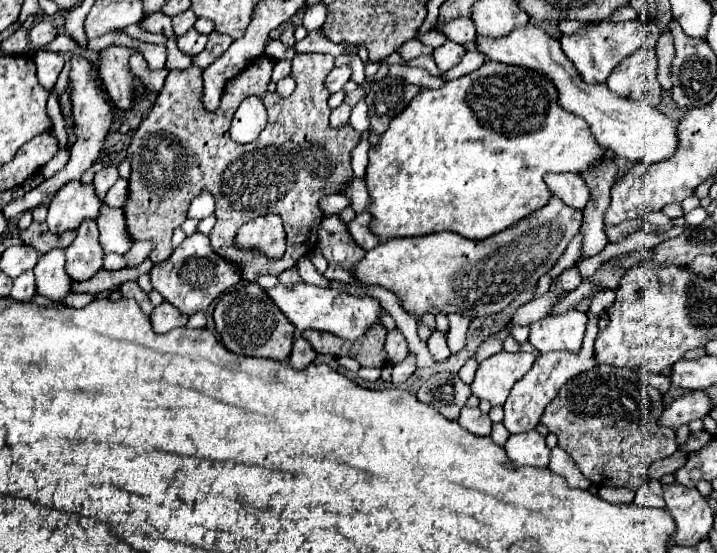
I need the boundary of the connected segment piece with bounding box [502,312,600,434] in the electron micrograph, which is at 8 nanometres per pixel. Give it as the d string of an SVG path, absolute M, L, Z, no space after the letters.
M586 312L588 316L588 324L586 324L586 338L584 338L584 344L582 344L582 350L578 354L568 354L568 352L552 352L552 354L544 354L544 356L538 356L536 358L536 364L532 366L532 370L520 378L506 404L504 404L504 426L510 434L516 434L516 432L528 432L532 428L538 426L540 422L540 416L544 414L544 408L550 404L552 398L556 398L556 392L562 384L566 384L570 380L570 376L576 376L580 372L586 372L588 368L596 366L598 362L594 360L594 340L596 340L596 334L600 332L598 328L598 314L592 314L592 312Z

